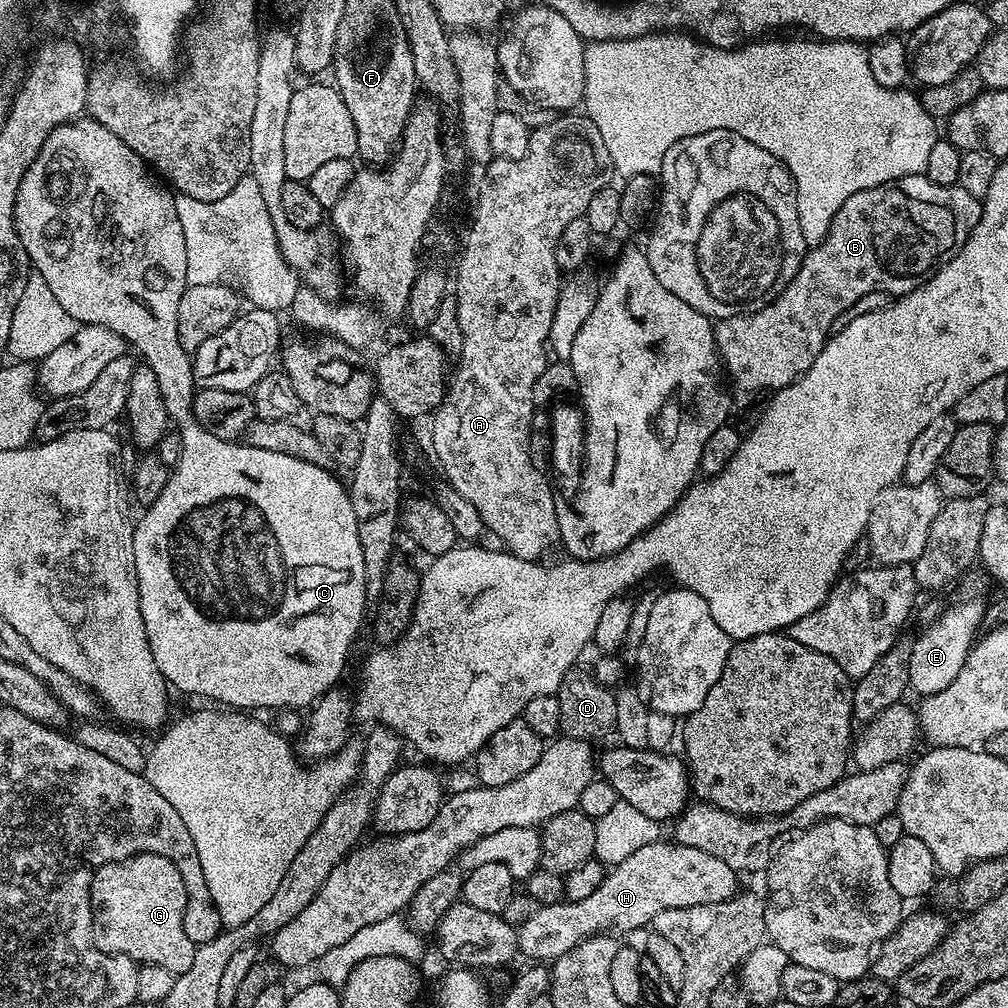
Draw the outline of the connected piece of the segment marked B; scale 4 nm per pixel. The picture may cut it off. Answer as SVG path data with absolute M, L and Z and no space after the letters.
M923 174L918 176L903 176L897 180L893 180L891 184L879 184L873 188L858 190L858 194L850 194L850 198L846 198L846 202L842 202L838 214L834 214L834 222L830 222L830 230L826 234L824 241L817 248L808 248L805 251L804 261L798 270L798 274L794 274L794 278L781 290L780 295L773 298L764 307L757 308L751 314L731 316L725 320L715 321L716 342L714 346L720 353L723 367L728 367L729 373L727 372L727 375L730 377L730 380L730 375L732 375L733 382L742 391L752 392L748 394L764 394L764 391L767 393L769 390L779 390L785 388L788 384L792 384L802 373L810 370L814 358L818 358L818 354L824 349L824 344L828 340L828 337L833 335L834 329L837 327L836 319L840 315L843 317L847 314L850 306L854 306L854 302L858 302L858 298L862 298L871 292L887 292L889 297L892 298L905 296L908 292L914 291L919 284L924 283L949 256L955 253L957 248L961 248L967 242L969 234L974 230L974 226L978 226L980 205L981 201L974 194L966 194L966 190L962 190L954 184L950 186L938 186L934 182L930 182L927 176Z

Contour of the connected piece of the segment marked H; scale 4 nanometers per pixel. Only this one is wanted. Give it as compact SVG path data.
M663 839L653 842L650 846L641 846L626 862L615 865L605 875L602 886L594 890L581 900L561 902L559 904L541 904L516 928L516 946L521 957L529 956L532 962L555 962L562 954L576 948L576 945L589 936L620 932L632 932L643 924L648 924L660 917L664 908L689 908L699 904L710 902L722 902L737 895L736 879L738 873L735 868L726 866L722 858L714 858L707 848L695 848L694 846L682 846L675 842L664 844Z

